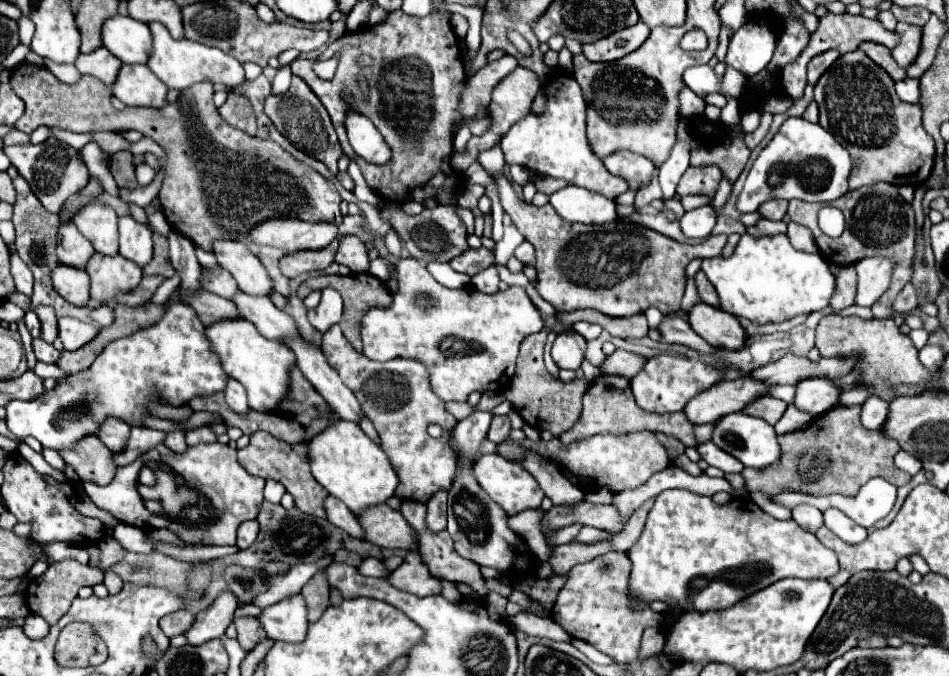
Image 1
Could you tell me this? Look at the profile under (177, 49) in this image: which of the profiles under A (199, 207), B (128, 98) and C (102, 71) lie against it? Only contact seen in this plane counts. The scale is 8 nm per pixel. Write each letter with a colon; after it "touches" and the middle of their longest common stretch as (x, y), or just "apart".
A: touches (200, 82)
B: touches (157, 77)
C: apart

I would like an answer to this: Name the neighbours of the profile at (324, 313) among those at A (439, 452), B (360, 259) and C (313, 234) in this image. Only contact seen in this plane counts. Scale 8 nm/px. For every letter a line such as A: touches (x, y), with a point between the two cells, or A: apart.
A: touches (330, 326)
B: apart
C: apart

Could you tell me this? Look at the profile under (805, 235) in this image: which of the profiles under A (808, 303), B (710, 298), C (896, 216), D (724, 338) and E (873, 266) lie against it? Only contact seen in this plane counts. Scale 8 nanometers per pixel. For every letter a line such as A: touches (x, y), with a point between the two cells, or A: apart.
A: touches (797, 248)
B: apart
C: touches (811, 233)
D: apart
E: apart

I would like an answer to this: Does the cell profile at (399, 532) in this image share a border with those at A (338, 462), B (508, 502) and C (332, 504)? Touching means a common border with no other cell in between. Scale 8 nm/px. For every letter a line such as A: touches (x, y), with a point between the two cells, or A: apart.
A: touches (370, 507)
B: apart
C: touches (360, 526)

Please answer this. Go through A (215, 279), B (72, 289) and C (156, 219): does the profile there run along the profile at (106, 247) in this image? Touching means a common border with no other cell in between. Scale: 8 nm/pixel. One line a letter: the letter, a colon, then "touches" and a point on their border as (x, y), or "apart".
A: apart
B: apart
C: apart

